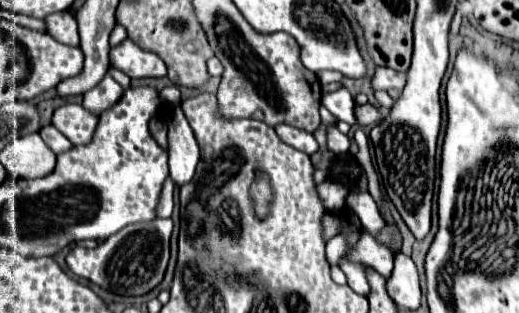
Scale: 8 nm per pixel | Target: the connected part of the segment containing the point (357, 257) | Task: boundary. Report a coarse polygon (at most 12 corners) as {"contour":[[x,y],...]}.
{"contour":[[368,229],[346,259],[370,265],[388,279],[394,255],[378,245]]}

